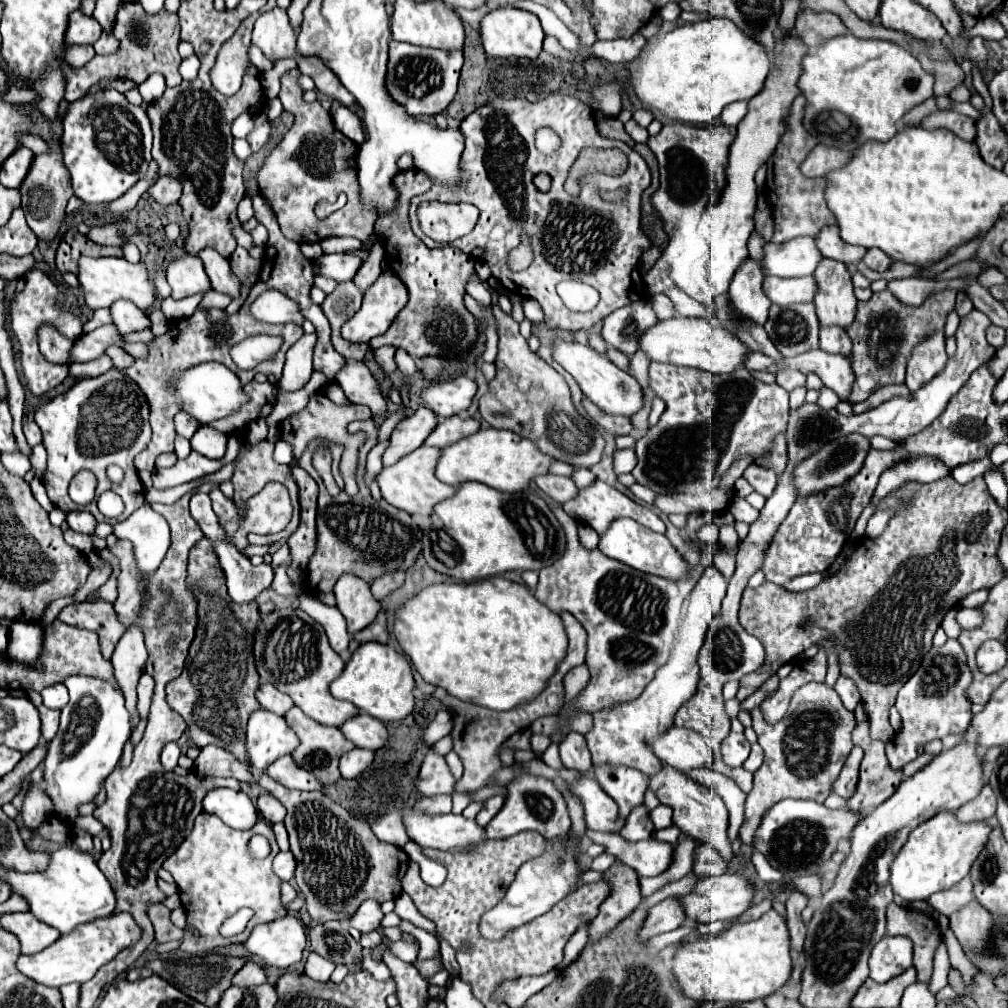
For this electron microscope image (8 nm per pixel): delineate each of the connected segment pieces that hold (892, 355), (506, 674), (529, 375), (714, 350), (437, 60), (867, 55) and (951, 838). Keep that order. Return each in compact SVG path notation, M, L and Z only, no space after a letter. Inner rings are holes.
M890 290L874 292L870 300L858 302L858 312L854 322L846 328L852 340L852 370L854 370L854 384L848 396L850 404L866 400L878 386L886 384L902 384L906 372L906 360L916 346L924 338L924 332L936 328L936 312L938 312L938 328L944 328L948 312L954 310L956 290L942 290L926 298L926 302L918 308L902 306Z
M492 576L470 584L432 584L422 588L396 610L394 636L402 652L410 658L412 666L426 682L444 688L458 700L498 712L510 710L534 698L534 694L546 686L546 678L554 674L568 646L560 616L538 602L524 584L502 576Z
M492 306L496 324L498 324L498 356L496 356L496 376L488 384L488 392L478 400L480 416L492 428L506 428L522 438L532 440L544 454L550 454L554 460L568 462L572 466L592 468L602 460L604 452L604 436L602 428L590 424L582 418L570 396L570 388L566 380L538 354L532 354L528 342L522 338L518 322L500 310L500 306Z
M670 318L650 326L638 340L640 350L660 364L688 366L712 374L728 374L746 358L746 346L724 326L712 326L706 318Z
M390 42L390 58L388 58L388 76L386 88L390 96L406 106L408 114L414 116L436 116L446 110L446 106L454 100L458 76L462 68L462 50L440 50L440 48L422 48L414 44Z
M854 34L828 38L802 58L798 88L806 96L804 128L820 144L844 152L854 152L868 140L886 142L910 108L934 96L932 84L932 74L896 42L864 40Z
M952 812L936 814L934 818L918 824L910 832L906 844L896 854L890 866L892 892L902 900L916 902L916 900L928 900L934 892L948 890L964 876L968 876L974 856L986 844L988 834L990 834L990 826L986 822L962 824L954 818Z

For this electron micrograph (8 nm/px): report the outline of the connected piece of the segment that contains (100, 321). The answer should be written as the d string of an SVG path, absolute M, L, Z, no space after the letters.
M100 308L100 310L94 312L94 318L84 326L84 332L90 332L90 330L94 330L98 326L104 326L104 324L110 324L110 322L112 322L110 312L106 308Z

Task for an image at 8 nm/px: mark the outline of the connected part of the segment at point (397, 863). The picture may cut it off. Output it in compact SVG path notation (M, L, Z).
M266 774L260 776L258 784L274 794L284 808L288 810L286 816L286 830L290 834L290 850L294 852L294 858L298 862L296 866L296 882L300 892L306 898L306 908L308 914L312 916L314 922L328 922L328 920L348 920L350 914L362 904L364 900L372 898L376 902L386 902L394 900L402 888L400 888L400 878L407 871L409 858L403 849L396 848L394 844L380 842L374 838L368 822L364 818L358 818L356 814L348 812L340 804L336 804L332 798L328 798L324 792L300 792L300 790L288 790L268 778Z

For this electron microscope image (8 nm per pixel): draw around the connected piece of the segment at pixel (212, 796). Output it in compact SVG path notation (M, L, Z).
M214 788L204 796L204 812L216 814L222 818L230 828L248 830L254 826L258 812L252 804L252 800L242 790L230 790L230 788Z

